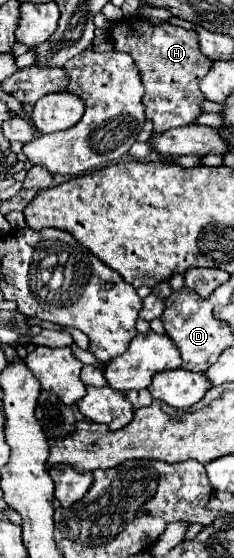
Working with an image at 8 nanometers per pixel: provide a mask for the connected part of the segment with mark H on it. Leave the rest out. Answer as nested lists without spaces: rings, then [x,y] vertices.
[[[129,16],[113,22],[109,38],[115,50],[127,52],[135,60],[145,86],[143,106],[147,120],[153,122],[153,134],[187,126],[187,122],[195,122],[201,116],[205,96],[199,90],[199,82],[211,70],[213,62],[201,54],[199,40],[193,30],[185,30],[169,22],[151,24],[141,16]]]

